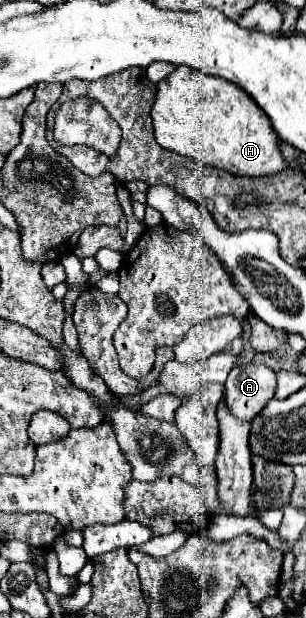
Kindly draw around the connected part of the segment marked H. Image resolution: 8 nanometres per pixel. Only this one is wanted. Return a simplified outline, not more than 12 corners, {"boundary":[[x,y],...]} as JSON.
{"boundary":[[176,67],[156,141],[242,177],[286,169],[266,113],[230,81]]}

